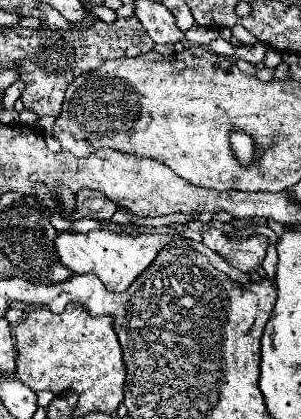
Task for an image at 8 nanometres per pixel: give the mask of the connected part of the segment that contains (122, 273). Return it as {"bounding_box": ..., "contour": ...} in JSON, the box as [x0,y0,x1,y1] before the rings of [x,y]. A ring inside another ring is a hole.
{"bounding_box":[55,229,251,293],"contour":[[[93,229],[85,235],[81,233],[61,233],[55,241],[55,249],[59,253],[59,259],[63,265],[67,265],[73,273],[95,273],[103,285],[113,291],[113,293],[121,293],[125,291],[137,277],[139,273],[143,273],[143,269],[147,269],[147,265],[151,265],[151,261],[155,261],[159,249],[171,245],[171,243],[179,243],[179,245],[193,245],[195,251],[203,253],[211,265],[223,273],[227,273],[233,281],[241,283],[241,285],[247,285],[251,283],[251,277],[249,273],[243,273],[243,271],[237,271],[235,267],[231,267],[223,257],[219,257],[217,253],[213,253],[209,247],[205,247],[203,243],[199,241],[189,241],[181,235],[135,235],[135,237],[129,237],[129,235],[121,235],[121,233],[115,233],[111,229]]]}

